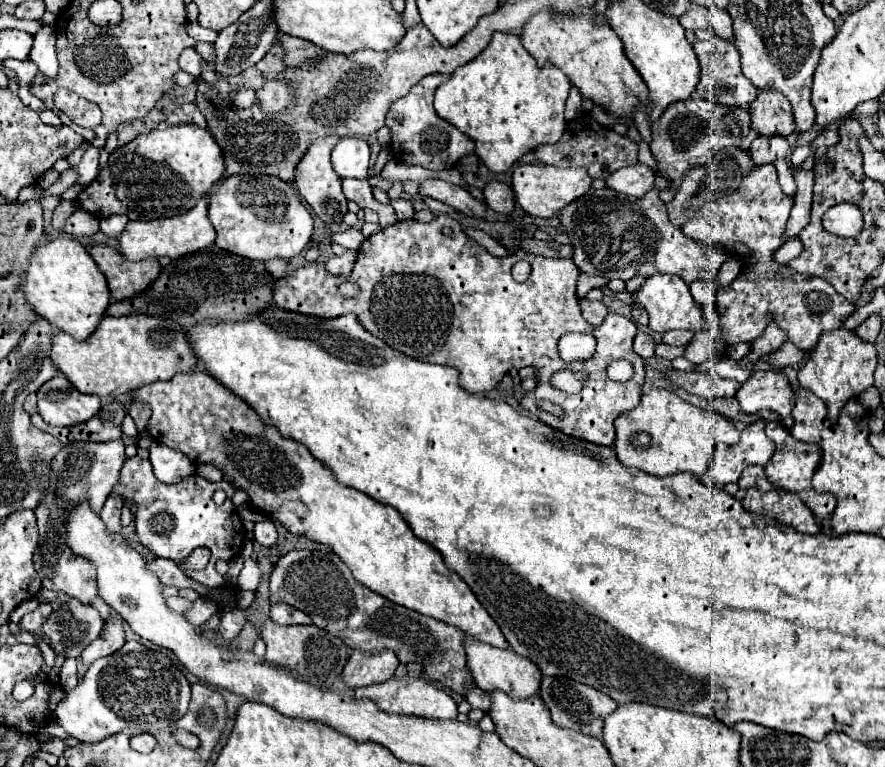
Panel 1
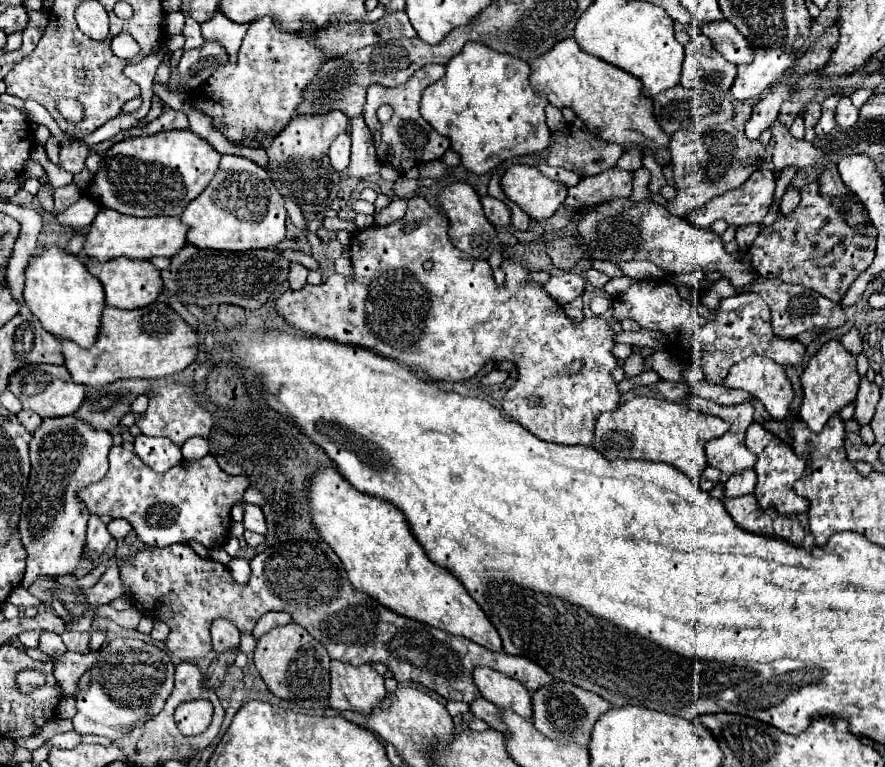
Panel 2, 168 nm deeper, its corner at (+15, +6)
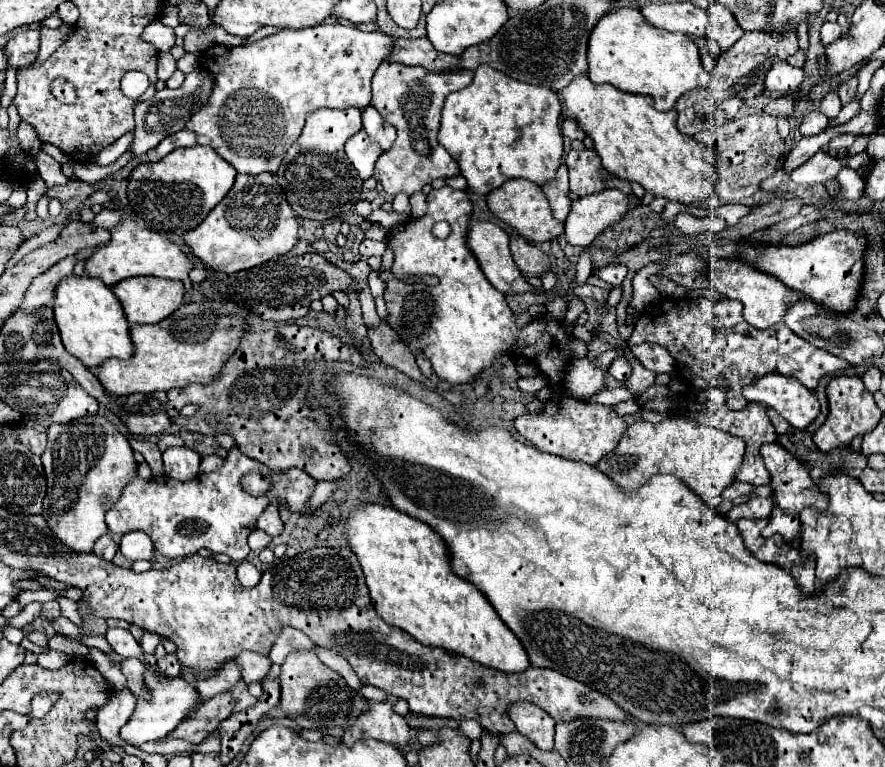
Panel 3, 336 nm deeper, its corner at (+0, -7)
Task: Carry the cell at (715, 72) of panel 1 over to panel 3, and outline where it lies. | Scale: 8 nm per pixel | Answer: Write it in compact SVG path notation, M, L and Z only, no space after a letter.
M750 31L744 33L740 37L740 41L736 41L736 45L732 45L732 49L720 53L720 57L716 59L716 67L710 73L712 79L706 85L708 93L714 97L714 101L726 101L732 97L738 99L752 99L756 95L760 95L764 91L764 63L766 63L766 53L768 55L780 55L782 59L790 57L796 53L796 35L790 31L788 37L778 39L776 35L768 35L762 31Z

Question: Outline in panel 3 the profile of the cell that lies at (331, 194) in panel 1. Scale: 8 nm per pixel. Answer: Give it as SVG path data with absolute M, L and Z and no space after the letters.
M318 109L308 115L298 141L288 149L276 173L278 185L284 189L286 199L294 213L302 219L324 221L350 211L360 201L362 181L348 163L344 143L362 129L362 111L350 109Z

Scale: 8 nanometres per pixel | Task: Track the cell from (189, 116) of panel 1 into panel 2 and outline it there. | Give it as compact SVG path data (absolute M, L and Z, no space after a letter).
M165 108L157 120L153 120L145 126L147 134L157 134L163 130L187 130L187 128L189 128L187 116L179 110L173 110L173 108Z

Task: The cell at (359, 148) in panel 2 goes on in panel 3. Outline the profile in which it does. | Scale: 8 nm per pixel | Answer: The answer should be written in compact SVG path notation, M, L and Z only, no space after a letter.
M372 105L364 109L362 123L364 123L364 131L368 133L368 137L372 137L372 141L376 141L382 151L386 151L396 139L396 129L390 123L386 123Z

